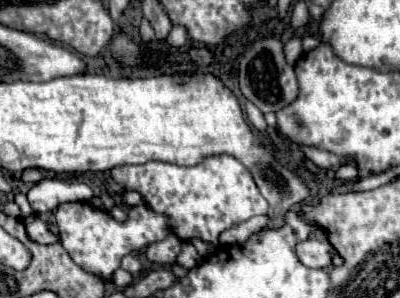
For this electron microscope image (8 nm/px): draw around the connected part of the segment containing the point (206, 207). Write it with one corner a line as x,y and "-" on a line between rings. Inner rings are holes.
210,156
204,164
186,168
164,162
146,162
144,166
122,166
112,170
112,178
128,190
144,196
146,204
162,214
168,214
170,226
180,240
200,238
216,244
220,232
232,224
244,222
256,214
268,212
268,202
262,198
252,174
232,156

